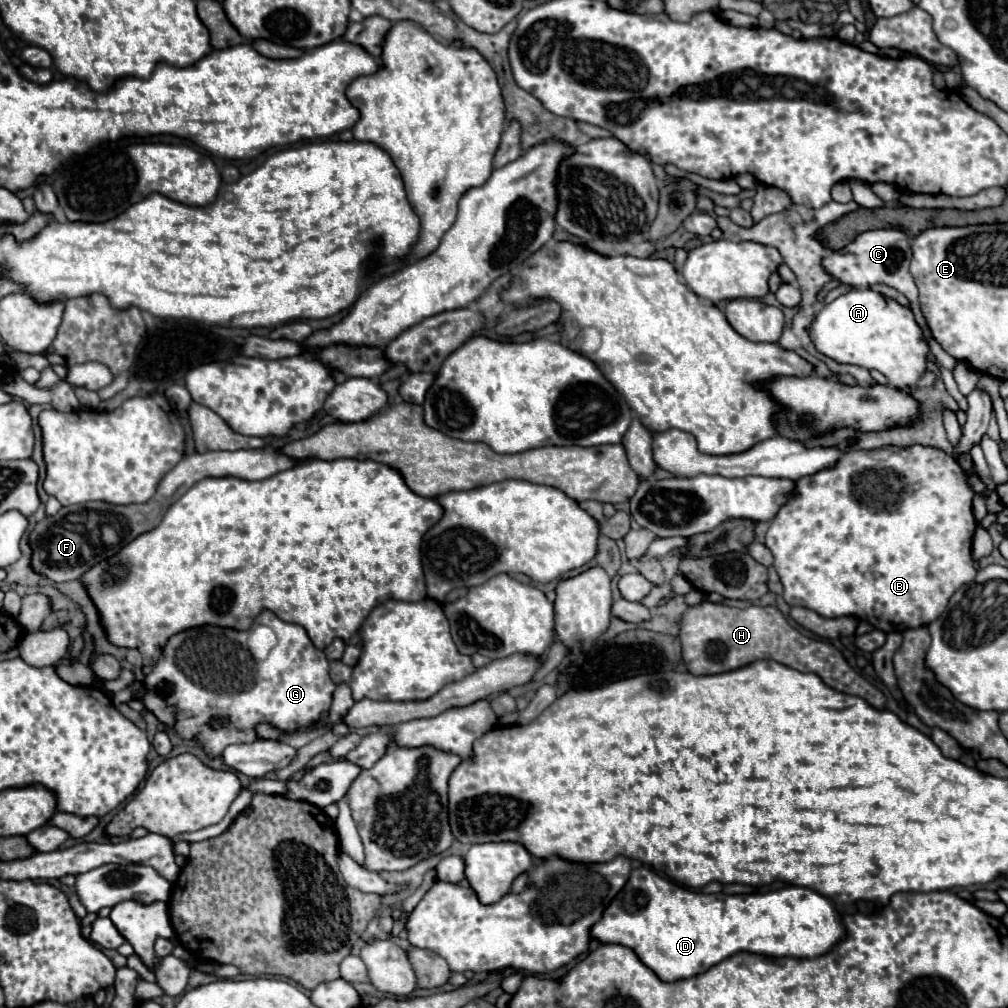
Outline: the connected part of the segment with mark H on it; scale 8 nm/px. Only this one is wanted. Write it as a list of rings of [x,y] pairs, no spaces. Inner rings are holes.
[[[702,601],[700,605],[690,607],[682,617],[682,659],[692,675],[716,675],[750,665],[758,659],[772,659],[796,671],[816,673],[828,687],[840,693],[862,697],[874,709],[886,709],[884,693],[858,675],[834,645],[802,635],[774,605],[750,605],[746,609],[738,609]]]

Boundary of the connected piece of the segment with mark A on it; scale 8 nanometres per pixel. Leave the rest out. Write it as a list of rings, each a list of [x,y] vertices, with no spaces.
[[[856,289],[824,305],[810,325],[810,337],[822,355],[838,363],[878,369],[898,389],[914,387],[926,373],[930,347],[912,309],[872,289]]]

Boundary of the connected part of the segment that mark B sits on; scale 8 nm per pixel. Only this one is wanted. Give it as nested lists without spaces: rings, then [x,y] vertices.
[[[886,445],[872,451],[848,451],[838,459],[838,467],[830,467],[830,471],[818,471],[814,475],[806,475],[806,479],[798,479],[798,495],[786,503],[786,507],[780,507],[776,513],[768,533],[766,533],[766,547],[774,555],[774,567],[780,575],[780,581],[784,585],[784,601],[788,605],[800,605],[816,611],[822,617],[858,617],[862,621],[868,621],[876,629],[884,633],[892,631],[906,631],[912,627],[922,627],[938,619],[942,611],[946,609],[946,603],[958,591],[958,587],[972,583],[976,577],[974,561],[970,557],[972,549],[972,537],[976,529],[976,519],[972,513],[972,491],[966,487],[966,479],[962,479],[962,471],[958,471],[958,463],[950,459],[948,453],[936,447],[924,447],[924,445],[912,445],[912,447],[896,447]]]

